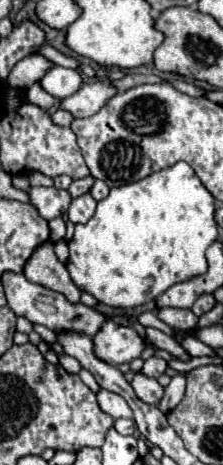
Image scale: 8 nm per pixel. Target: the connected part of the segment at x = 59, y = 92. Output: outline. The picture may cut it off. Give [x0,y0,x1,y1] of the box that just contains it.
[41,66,83,100]

